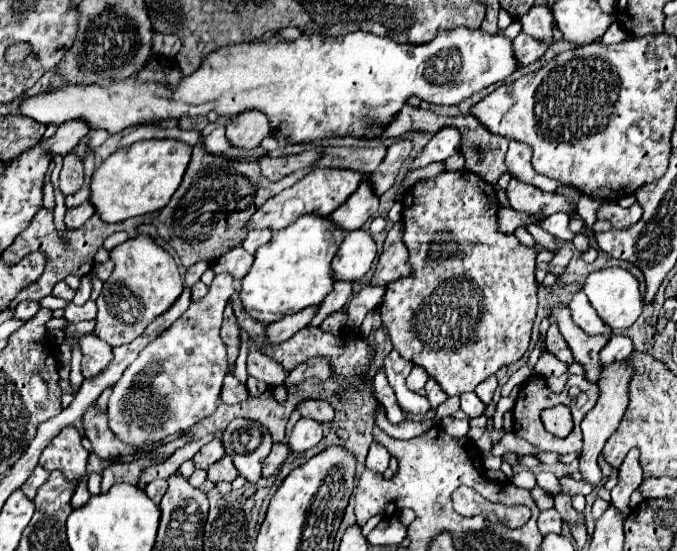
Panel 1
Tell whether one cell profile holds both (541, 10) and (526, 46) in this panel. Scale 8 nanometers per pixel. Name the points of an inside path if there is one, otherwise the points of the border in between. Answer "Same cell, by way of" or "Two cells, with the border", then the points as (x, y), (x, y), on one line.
Two cells, with the border (521, 31), (524, 31), (524, 33), (530, 35), (530, 37), (536, 38), (538, 41), (546, 42), (552, 39)

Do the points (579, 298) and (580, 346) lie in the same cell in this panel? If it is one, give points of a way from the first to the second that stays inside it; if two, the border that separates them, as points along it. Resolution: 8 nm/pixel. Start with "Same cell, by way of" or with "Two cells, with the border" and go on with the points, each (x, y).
Two cells, with the border (567, 306), (569, 316), (572, 316), (573, 324), (578, 325), (584, 333), (591, 336), (605, 334), (605, 336), (610, 337)

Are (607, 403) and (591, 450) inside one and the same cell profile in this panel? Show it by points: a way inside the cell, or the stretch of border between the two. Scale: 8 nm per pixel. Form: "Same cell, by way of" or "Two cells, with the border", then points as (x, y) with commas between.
Same cell, by way of (599, 427)

